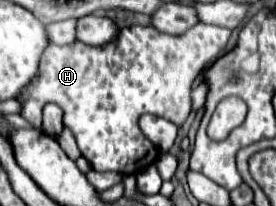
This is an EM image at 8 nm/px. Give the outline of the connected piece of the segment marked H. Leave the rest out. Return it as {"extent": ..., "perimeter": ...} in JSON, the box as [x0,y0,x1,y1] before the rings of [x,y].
{"extent":[19,24,231,174],"perimeter":[[[211,24],[193,26],[187,34],[181,36],[159,32],[153,26],[129,26],[119,32],[119,42],[115,42],[115,46],[93,48],[83,42],[65,46],[51,44],[43,52],[35,82],[31,82],[31,86],[27,86],[27,90],[23,90],[23,94],[19,96],[19,102],[23,106],[21,116],[27,118],[36,129],[42,130],[43,107],[47,102],[55,102],[63,108],[63,124],[73,130],[77,146],[81,154],[91,162],[93,170],[137,174],[143,164],[155,162],[159,156],[159,148],[141,132],[139,118],[143,114],[153,114],[181,126],[191,112],[191,86],[195,78],[201,74],[207,62],[213,62],[223,54],[229,36],[231,30]]]}

